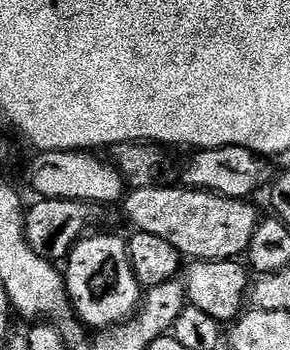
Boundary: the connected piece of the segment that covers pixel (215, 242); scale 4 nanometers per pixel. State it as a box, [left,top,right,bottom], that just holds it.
[123,185,261,261]

